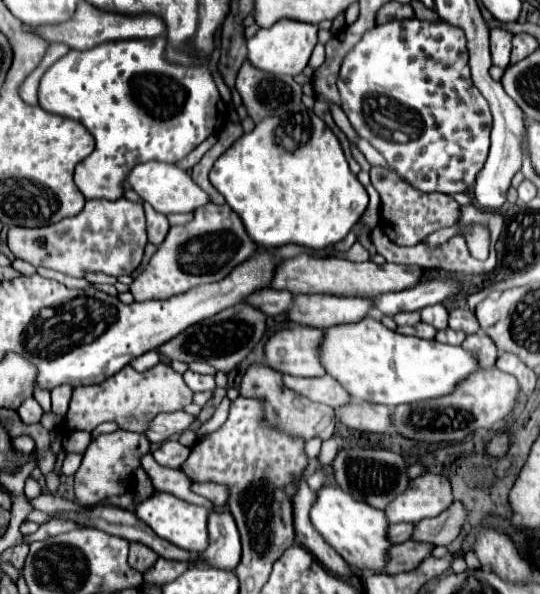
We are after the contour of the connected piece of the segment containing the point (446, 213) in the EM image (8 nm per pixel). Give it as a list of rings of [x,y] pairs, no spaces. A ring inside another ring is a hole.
[[[372,167],[370,179],[380,193],[380,227],[396,245],[416,245],[428,233],[442,227],[452,227],[460,215],[460,205],[452,197],[444,193],[420,193],[406,181],[400,181],[400,177],[386,167]]]

